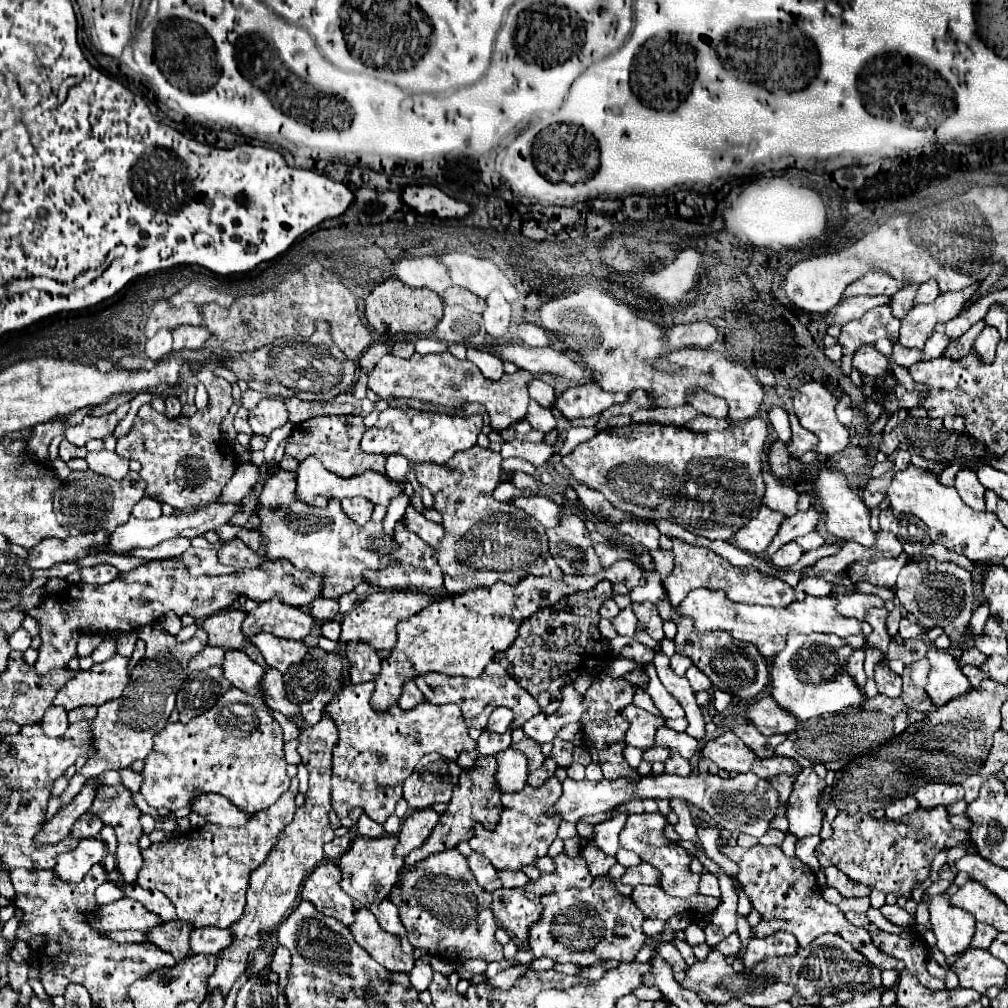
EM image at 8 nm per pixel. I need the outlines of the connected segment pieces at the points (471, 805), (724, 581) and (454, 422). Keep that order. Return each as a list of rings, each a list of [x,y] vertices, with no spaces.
[[[480,757],[472,771],[462,773],[458,785],[454,787],[454,795],[450,799],[448,811],[440,817],[440,823],[434,827],[434,831],[430,833],[430,837],[426,839],[422,849],[414,849],[414,853],[410,853],[406,857],[406,863],[402,869],[412,869],[418,861],[422,861],[422,857],[428,857],[430,853],[454,849],[462,841],[468,841],[470,837],[474,837],[476,823],[486,825],[486,829],[494,829],[494,825],[498,823],[498,817],[500,817],[500,793],[498,793],[496,781],[494,781],[494,771],[496,771],[496,761],[492,757]]]
[[[672,539],[672,541],[674,541],[674,545],[672,545],[674,569],[664,579],[664,587],[668,591],[668,599],[672,605],[680,605],[684,601],[684,597],[692,589],[698,589],[698,587],[706,587],[710,591],[724,591],[729,599],[748,605],[786,607],[792,601],[796,601],[794,589],[776,577],[762,575],[754,567],[734,567],[726,559],[722,559],[720,555],[716,555],[714,551],[710,551],[706,547],[694,547],[680,539]]]
[[[386,409],[380,413],[378,423],[364,431],[362,451],[380,455],[404,455],[412,463],[438,463],[446,465],[458,451],[466,451],[476,445],[476,437],[482,431],[482,415],[450,417],[438,413],[426,413],[416,409]]]

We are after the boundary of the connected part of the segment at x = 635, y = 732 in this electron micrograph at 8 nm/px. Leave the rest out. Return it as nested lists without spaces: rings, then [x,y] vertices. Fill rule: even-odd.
[[[636,705],[626,707],[622,711],[622,715],[630,723],[630,729],[626,733],[626,743],[632,745],[632,747],[650,747],[654,743],[656,729],[660,725],[664,725],[662,717],[654,717],[648,711],[644,711],[644,709],[636,707]]]

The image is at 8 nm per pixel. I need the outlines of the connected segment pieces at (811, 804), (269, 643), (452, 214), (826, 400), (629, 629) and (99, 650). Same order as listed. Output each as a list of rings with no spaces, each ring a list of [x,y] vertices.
[[[812,769],[800,771],[786,813],[789,821],[788,830],[798,839],[820,833],[824,819],[824,813],[820,808],[820,797],[826,788],[826,781],[820,779]]]
[[[258,633],[250,637],[250,643],[256,645],[256,649],[262,653],[264,661],[278,669],[280,673],[286,673],[286,669],[292,663],[302,661],[308,653],[308,645],[304,641],[290,641],[290,639],[278,639],[270,633]]]
[[[406,187],[402,195],[404,203],[422,215],[436,215],[440,219],[460,219],[472,213],[472,205],[464,201],[454,201],[436,187]]]
[[[816,381],[804,383],[794,395],[794,413],[800,421],[800,425],[818,437],[818,445],[814,447],[814,451],[824,457],[832,457],[832,455],[840,453],[850,443],[848,429],[836,419],[836,413],[834,413],[836,403],[838,403],[838,399],[822,383],[816,383]]]
[[[626,607],[624,611],[620,611],[612,619],[612,625],[614,625],[616,633],[618,635],[626,635],[626,637],[632,637],[636,633],[636,623],[638,623],[638,619],[634,617],[634,611],[630,607]]]
[[[112,639],[102,641],[94,651],[92,651],[92,661],[94,663],[104,663],[106,659],[110,659],[116,653],[116,643]]]

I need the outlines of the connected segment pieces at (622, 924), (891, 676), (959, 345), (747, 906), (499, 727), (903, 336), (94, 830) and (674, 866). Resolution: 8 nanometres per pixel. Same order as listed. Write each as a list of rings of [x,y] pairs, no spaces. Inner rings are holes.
[[[596,879],[588,889],[570,889],[560,891],[552,895],[542,897],[544,913],[538,923],[530,929],[530,949],[536,957],[552,957],[558,963],[580,963],[586,965],[598,965],[608,959],[616,959],[622,963],[632,963],[642,949],[646,935],[642,931],[642,923],[646,917],[640,913],[640,909],[630,901],[630,897],[622,897],[616,889],[612,889],[614,883],[610,879]]]
[[[878,663],[876,665],[876,669],[874,669],[874,681],[876,681],[878,691],[882,695],[888,695],[892,699],[900,697],[900,693],[902,693],[902,679],[886,663]]]
[[[982,319],[974,324],[962,337],[953,340],[944,350],[943,356],[953,360],[965,357],[984,327],[986,327],[986,323]]]
[[[729,875],[733,879],[733,883],[734,883],[734,887],[737,891],[738,894],[738,908],[737,908],[737,916],[738,917],[742,917],[742,918],[746,918],[748,916],[748,914],[750,913],[750,911],[752,910],[752,905],[751,902],[749,900],[749,898],[747,897],[747,895],[745,895],[744,890],[742,888],[742,886],[740,886],[735,878],[735,875]]]
[[[498,707],[492,711],[486,729],[496,731],[496,733],[506,733],[512,727],[512,721],[514,721],[514,713],[506,707]]]
[[[974,283],[962,291],[956,293],[942,293],[934,303],[926,305],[914,305],[910,313],[902,319],[900,325],[900,345],[902,347],[914,347],[924,349],[924,343],[934,333],[934,327],[938,323],[946,323],[954,317],[958,317],[964,311],[966,301],[972,301],[974,293],[980,289],[982,283]]]
[[[80,817],[78,819],[78,823],[72,827],[72,837],[74,839],[84,839],[84,837],[98,837],[98,833],[100,833],[100,829],[102,829],[102,823],[100,823],[100,819],[96,819],[96,817]]]
[[[642,813],[642,815],[630,815],[622,833],[620,833],[620,845],[628,847],[630,851],[634,851],[636,855],[640,855],[642,861],[654,865],[660,873],[662,873],[662,881],[660,887],[670,895],[670,897],[680,897],[680,899],[688,899],[690,895],[698,893],[698,883],[700,883],[700,875],[694,875],[690,871],[690,857],[686,853],[684,847],[672,843],[666,839],[664,835],[664,827],[666,827],[666,819],[660,813]]]

